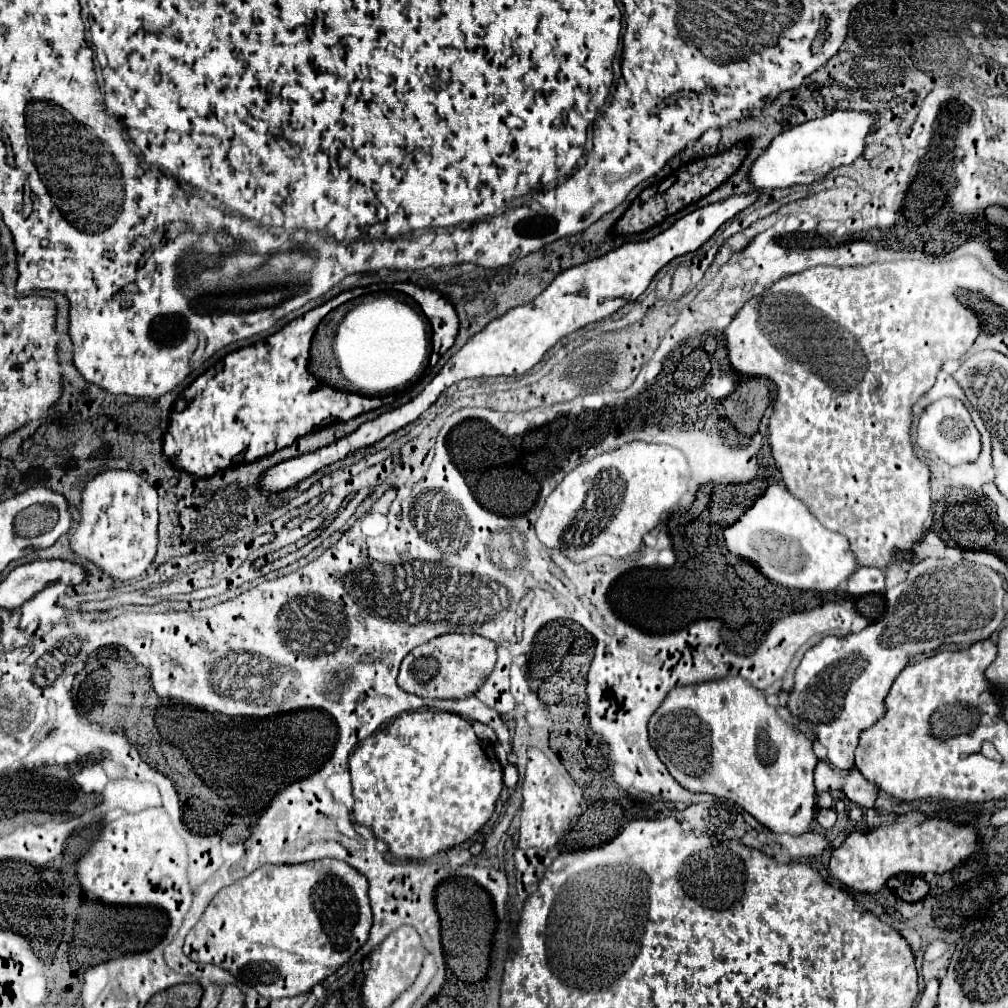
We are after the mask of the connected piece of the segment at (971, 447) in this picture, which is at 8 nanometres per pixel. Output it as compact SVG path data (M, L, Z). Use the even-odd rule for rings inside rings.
M941 398L925 408L925 412L917 424L917 444L923 452L937 456L937 458L949 462L951 466L971 462L981 452L979 432L975 428L975 424L971 422L971 416L967 412L967 408L963 406L963 402L959 402L955 398Z

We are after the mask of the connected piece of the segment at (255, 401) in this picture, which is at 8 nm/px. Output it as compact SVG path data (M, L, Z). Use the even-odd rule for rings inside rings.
M347 290L339 296L331 298L323 306L295 318L283 330L269 336L265 342L257 342L245 348L239 348L195 378L181 394L179 400L187 402L183 412L173 412L169 426L163 434L163 456L171 462L171 466L179 472L187 472L199 478L211 478L213 474L227 470L235 458L235 454L243 454L243 462L255 462L263 456L269 456L285 446L291 446L299 436L311 434L321 428L325 422L347 422L363 412L375 410L385 404L383 396L359 396L351 392L333 390L317 384L317 380L307 372L307 358L313 332L317 324L325 318L327 312L337 308L339 304L363 294L365 290Z

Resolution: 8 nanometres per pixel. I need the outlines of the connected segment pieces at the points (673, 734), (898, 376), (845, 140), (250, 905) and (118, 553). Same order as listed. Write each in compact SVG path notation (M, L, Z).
M723 678L723 680L717 680L717 682L703 682L701 686L685 686L685 688L673 690L673 694L669 694L665 698L665 702L657 710L657 714L653 714L653 718L649 720L649 740L651 740L651 746L655 748L655 752L659 754L659 758L663 760L663 764L667 766L667 770L671 772L671 776L685 790L707 792L707 794L713 794L713 796L733 800L739 806L743 806L753 818L757 818L763 826L767 826L771 832L777 832L777 834L801 836L801 834L807 834L811 830L811 824L813 824L815 814L817 814L817 790L815 790L815 784L813 784L813 770L817 766L817 756L813 754L811 740L803 732L785 724L781 720L781 716L777 714L777 710L765 702L765 696L757 688L753 688L747 680L743 680L743 678Z
M949 253L935 256L935 262L921 260L899 260L899 262L883 262L869 264L857 268L829 268L817 266L799 274L791 274L771 286L771 290L749 300L739 314L733 318L729 328L725 330L729 360L737 372L743 376L769 376L777 386L777 398L773 404L773 414L769 420L769 442L775 464L781 470L785 488L799 500L803 500L809 510L817 516L817 520L831 530L831 516L837 522L837 532L849 540L851 552L859 566L875 566L887 570L891 566L895 550L913 548L925 536L925 524L932 521L929 514L931 506L931 490L929 485L929 468L917 460L909 442L911 428L911 406L923 396L933 384L939 368L947 358L963 356L975 342L981 332L981 322L977 314L965 308L955 296L955 260L945 261Z
M855 110L833 112L829 116L799 124L773 138L769 148L763 150L763 154L751 164L747 180L757 192L769 192L777 188L789 188L795 184L811 184L815 180L821 180L833 168L851 164L857 156L861 156L871 126L873 118Z
M325 858L325 860L315 860L315 862L303 862L303 864L265 864L261 868L257 868L253 874L249 874L247 878L241 878L237 882L233 882L231 886L225 886L217 892L217 896L209 902L209 906L205 908L201 920L193 926L193 930L187 934L185 938L185 946L183 952L189 960L193 962L203 962L203 964L215 964L223 970L227 970L229 974L233 974L237 980L245 982L247 986L255 988L263 998L275 1000L275 998L285 998L285 996L297 996L297 994L307 994L315 984L321 984L327 976L335 974L335 970L345 964L355 950L367 940L369 936L369 926L371 926L371 908L369 908L369 896L367 896L367 878L363 874L359 874L355 868L351 868L349 864L341 862L341 860L333 860L333 858Z
M105 470L93 476L81 492L79 526L69 544L77 558L93 562L113 580L139 578L157 552L157 490L131 470Z

